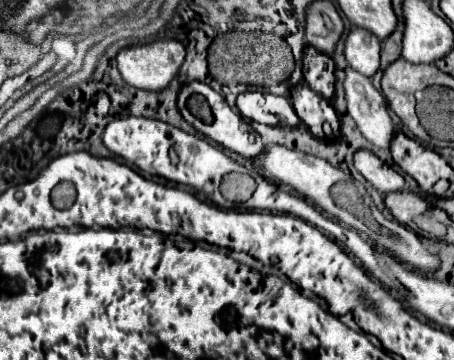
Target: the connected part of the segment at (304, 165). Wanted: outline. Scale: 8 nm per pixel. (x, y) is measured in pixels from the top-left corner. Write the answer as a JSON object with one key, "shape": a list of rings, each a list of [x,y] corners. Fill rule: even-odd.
{"shape":[[[268,144],[264,148],[260,160],[262,160],[262,168],[270,176],[274,176],[280,182],[292,186],[300,196],[304,196],[314,206],[322,208],[326,214],[338,218],[344,226],[368,234],[372,240],[376,240],[376,244],[392,250],[402,262],[406,262],[406,264],[410,264],[410,266],[414,266],[422,272],[438,268],[436,256],[426,252],[426,248],[422,246],[416,232],[408,230],[406,226],[402,226],[398,222],[386,220],[384,214],[374,206],[372,198],[366,194],[364,186],[360,182],[356,182],[350,174],[342,172],[340,168],[328,164],[322,158],[316,158],[312,154],[304,154],[304,152],[298,152],[298,150],[288,150],[280,144]]]}

